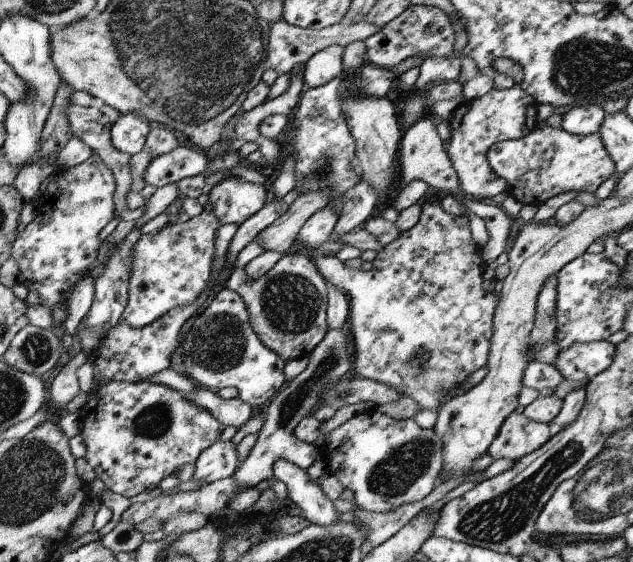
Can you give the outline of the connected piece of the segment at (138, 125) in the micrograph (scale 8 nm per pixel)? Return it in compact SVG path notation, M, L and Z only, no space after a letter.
M119 114L110 125L110 143L113 152L132 156L144 149L149 133L148 121L137 114Z

